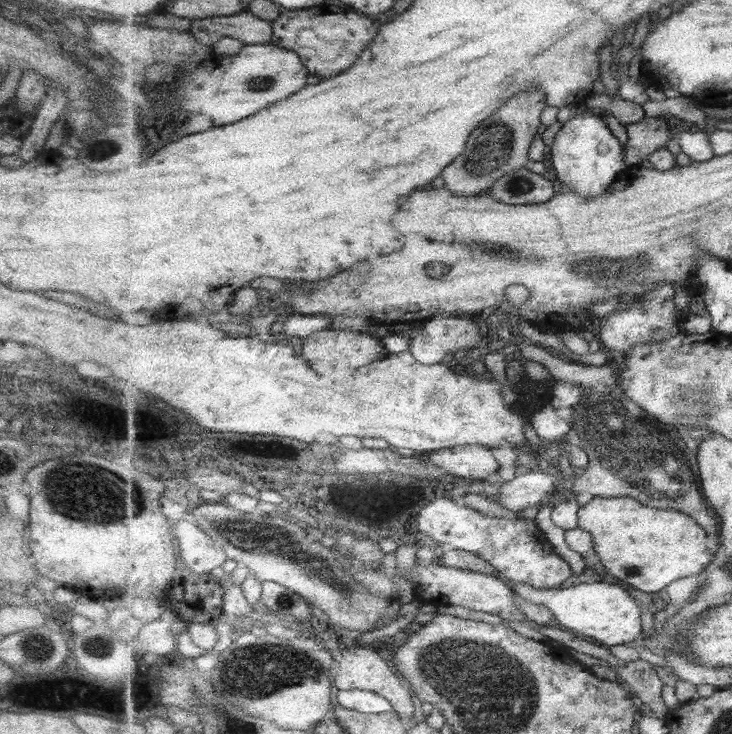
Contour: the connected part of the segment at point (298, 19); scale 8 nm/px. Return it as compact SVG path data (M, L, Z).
M351 6L341 8L310 8L303 10L283 9L277 20L272 22L274 34L271 44L296 52L304 59L311 75L330 79L351 68L364 50L377 36L377 22L369 16L357 13Z

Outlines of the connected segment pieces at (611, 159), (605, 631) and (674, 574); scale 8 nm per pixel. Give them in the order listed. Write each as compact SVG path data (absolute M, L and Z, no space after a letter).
M592 110L581 111L575 114L569 122L562 125L555 135L555 141L551 146L552 164L556 171L557 179L562 183L563 189L571 190L584 197L597 197L607 193L608 188L613 186L620 175L629 168L625 162L624 146L613 136L611 128L601 113Z
M595 581L591 584L581 583L562 589L558 587L538 589L522 582L515 582L511 590L528 601L546 606L553 613L555 625L576 631L581 637L601 645L627 644L635 640L643 630L639 603L617 584Z
M594 497L589 504L582 506L578 513L580 528L593 535L593 551L607 568L607 572L631 585L638 592L670 590L673 583L707 569L715 558L715 552L707 544L708 532L691 515L681 510L659 510L645 506L631 497Z

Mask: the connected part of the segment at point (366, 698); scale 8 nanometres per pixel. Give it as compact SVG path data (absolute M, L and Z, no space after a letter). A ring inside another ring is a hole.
M337 690L335 701L349 710L381 714L393 710L392 704L379 694L365 690Z

